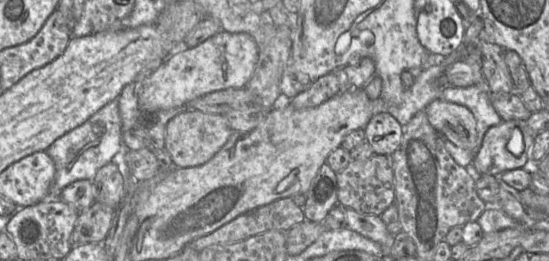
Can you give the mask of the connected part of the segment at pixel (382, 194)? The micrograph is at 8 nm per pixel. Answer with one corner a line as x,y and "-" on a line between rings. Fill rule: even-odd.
374,154
365,161
350,161
345,169
337,173
337,201
340,206
381,216
395,202
392,155

